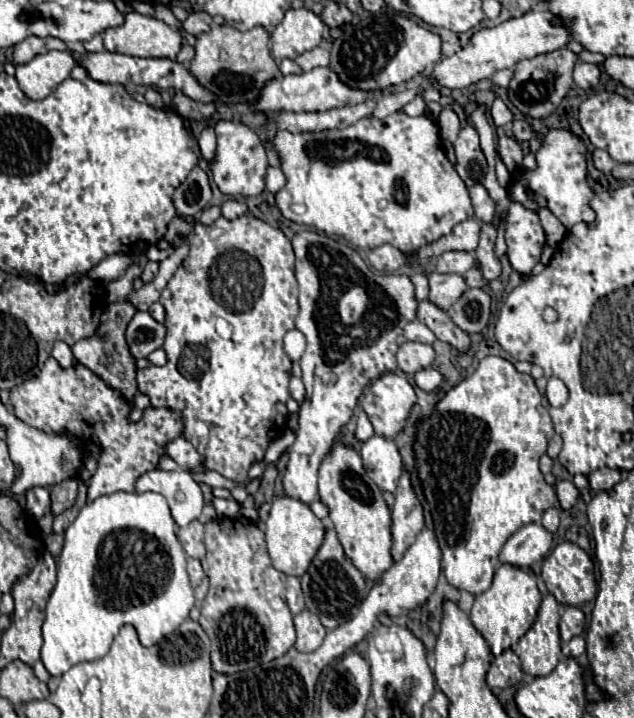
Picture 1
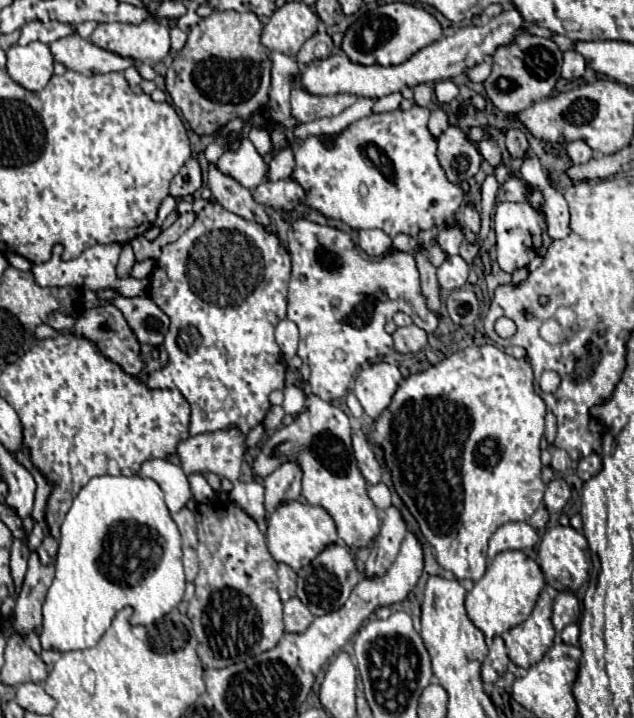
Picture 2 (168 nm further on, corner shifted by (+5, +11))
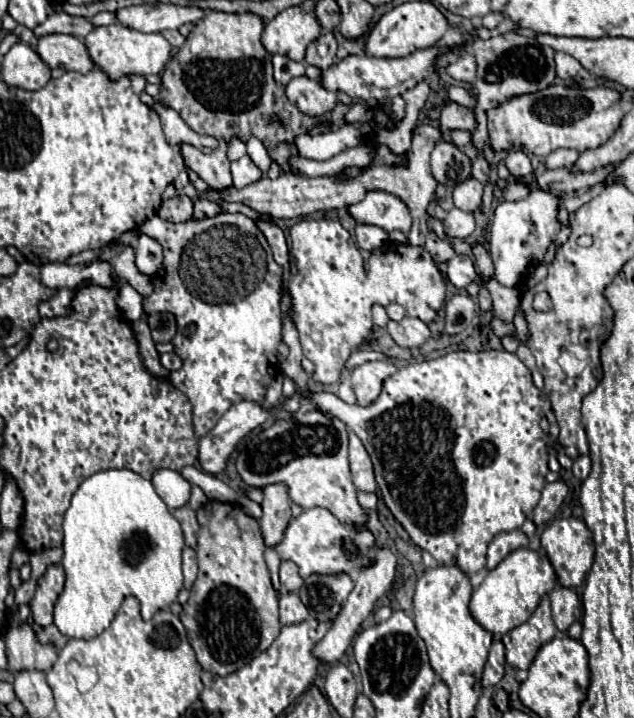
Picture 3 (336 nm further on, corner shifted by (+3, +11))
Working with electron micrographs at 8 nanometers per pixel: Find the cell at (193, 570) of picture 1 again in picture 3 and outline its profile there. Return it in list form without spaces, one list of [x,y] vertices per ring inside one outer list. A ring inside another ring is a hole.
[[[189,546],[183,548],[183,576],[185,576],[185,588],[191,588],[197,578],[197,556],[195,550]]]

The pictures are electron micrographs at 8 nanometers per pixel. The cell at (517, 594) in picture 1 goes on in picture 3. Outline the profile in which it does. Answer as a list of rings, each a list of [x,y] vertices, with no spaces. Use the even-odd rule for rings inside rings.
[[[529,548],[513,550],[497,568],[489,570],[483,584],[473,590],[469,610],[471,616],[491,634],[507,634],[515,626],[529,620],[533,610],[537,608],[543,594],[551,592],[557,584],[553,566],[543,552],[535,552]]]

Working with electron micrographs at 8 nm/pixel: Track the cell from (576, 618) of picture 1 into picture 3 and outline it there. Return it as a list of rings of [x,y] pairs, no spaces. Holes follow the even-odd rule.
[[[555,588],[551,594],[551,610],[553,610],[553,622],[557,626],[557,630],[567,632],[567,628],[581,620],[583,614],[583,604],[579,600],[579,596],[571,590],[571,588]]]

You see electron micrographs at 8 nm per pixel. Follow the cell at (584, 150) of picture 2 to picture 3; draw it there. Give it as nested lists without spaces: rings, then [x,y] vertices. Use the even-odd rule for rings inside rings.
[[[559,148],[547,156],[547,168],[573,168],[579,152],[571,148]]]

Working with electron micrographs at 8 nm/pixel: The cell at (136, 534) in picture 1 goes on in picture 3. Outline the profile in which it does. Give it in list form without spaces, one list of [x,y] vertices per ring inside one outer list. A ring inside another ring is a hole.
[[[105,470],[89,476],[73,494],[63,520],[65,588],[55,602],[55,626],[67,638],[91,640],[109,628],[127,596],[135,596],[141,602],[143,620],[151,620],[159,610],[169,610],[183,588],[183,546],[181,526],[171,516],[167,504],[157,496],[151,480],[145,480],[131,470]]]

